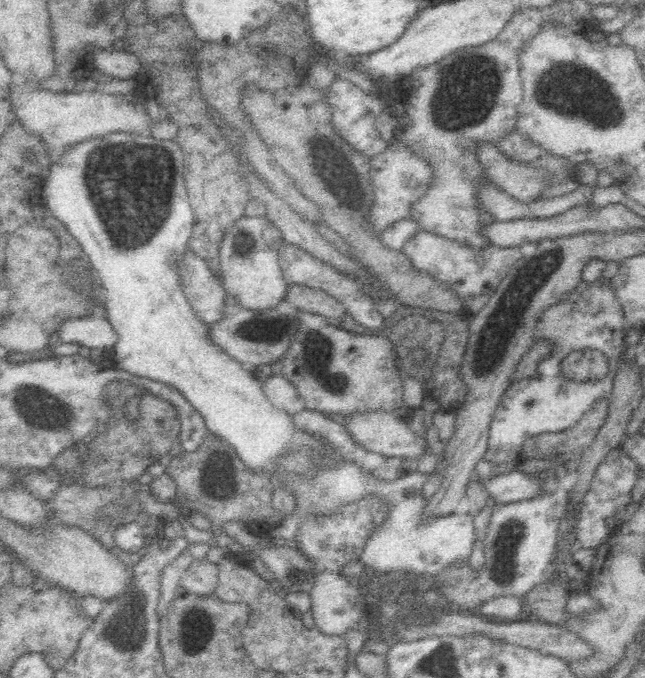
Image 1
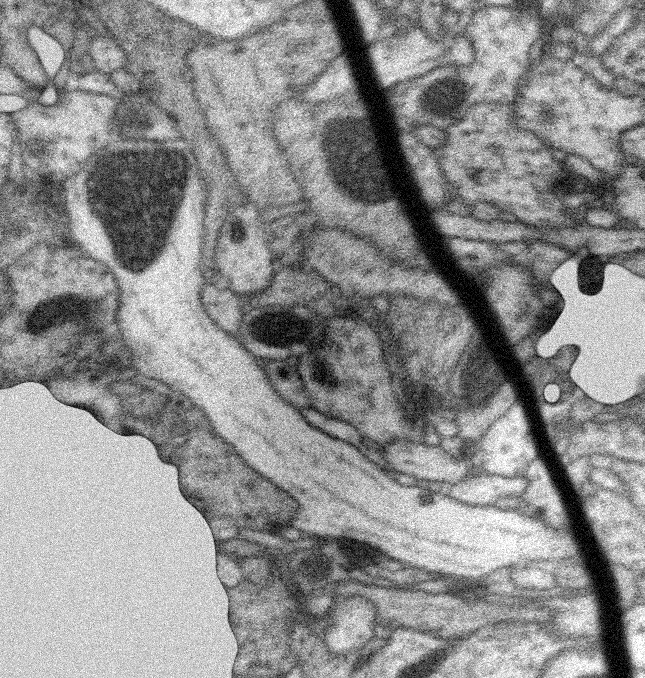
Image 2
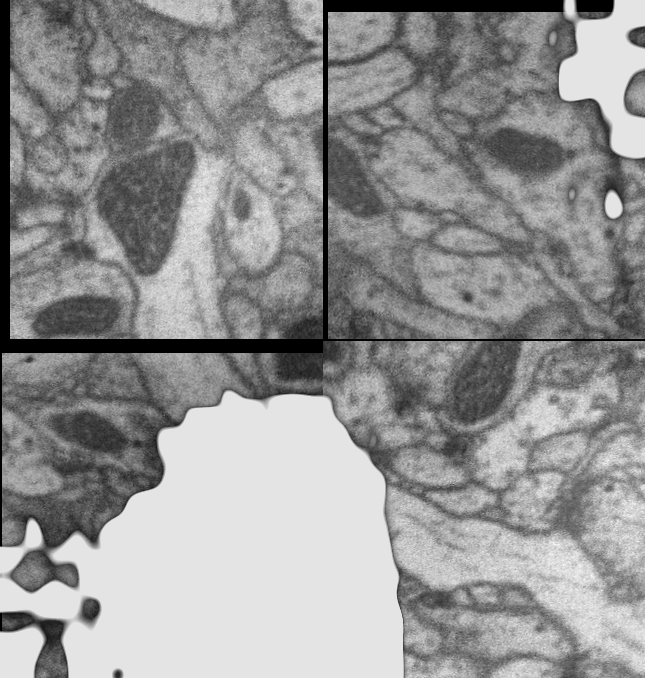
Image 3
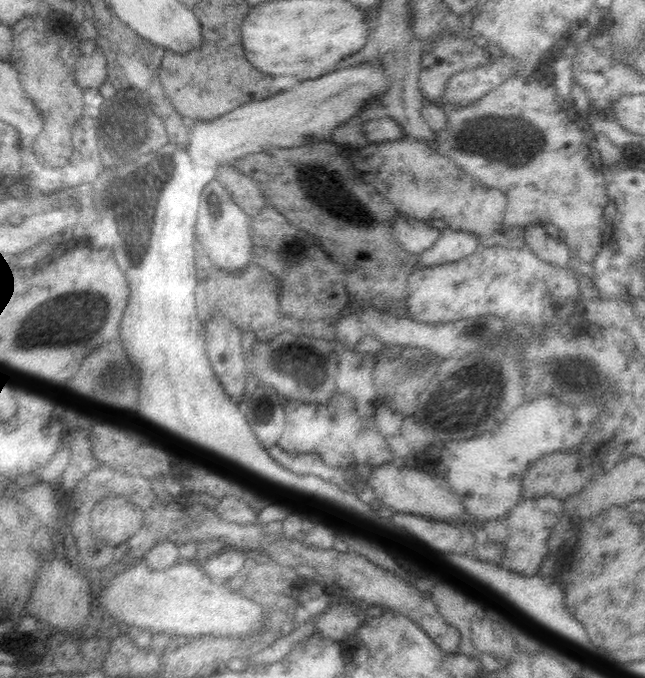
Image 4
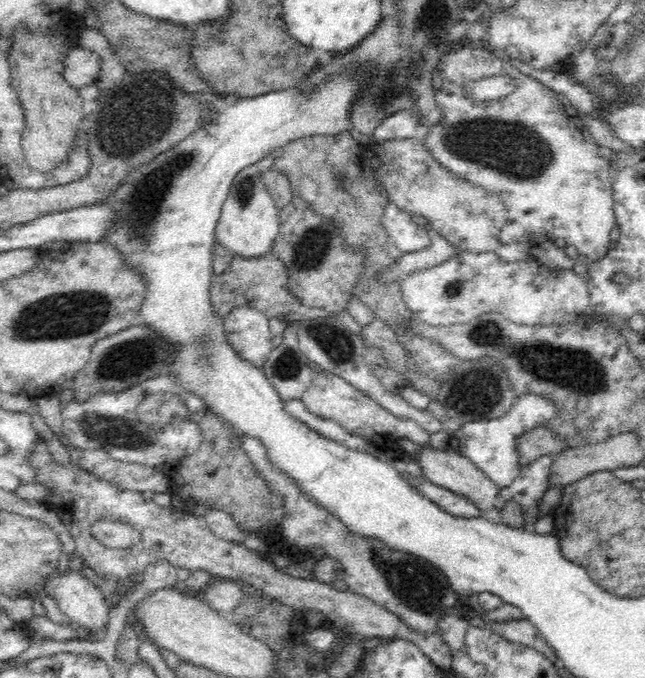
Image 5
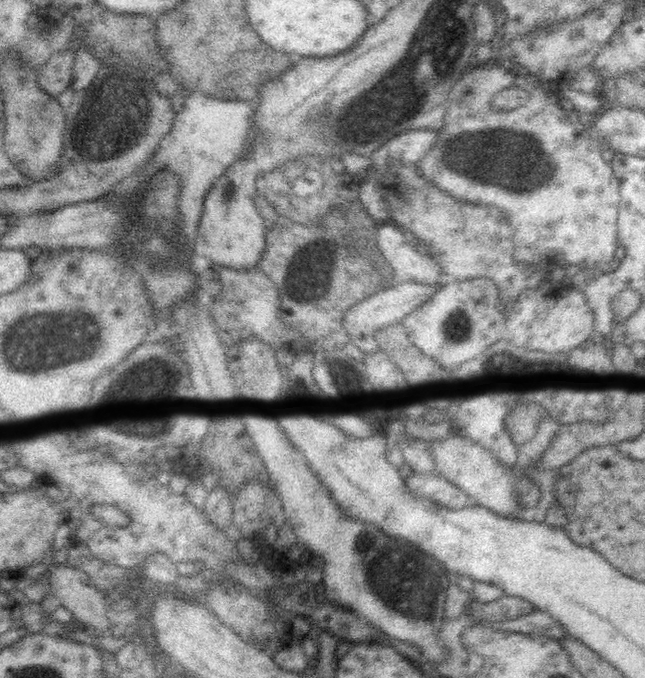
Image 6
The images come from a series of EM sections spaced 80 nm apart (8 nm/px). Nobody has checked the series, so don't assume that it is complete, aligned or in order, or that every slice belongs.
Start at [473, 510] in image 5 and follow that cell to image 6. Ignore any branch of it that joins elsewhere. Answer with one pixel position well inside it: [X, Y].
[436, 488]

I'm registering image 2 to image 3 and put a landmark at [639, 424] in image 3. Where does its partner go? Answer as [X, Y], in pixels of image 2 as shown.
[602, 417]

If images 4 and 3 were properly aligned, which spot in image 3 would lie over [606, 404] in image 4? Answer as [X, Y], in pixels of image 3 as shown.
[597, 398]

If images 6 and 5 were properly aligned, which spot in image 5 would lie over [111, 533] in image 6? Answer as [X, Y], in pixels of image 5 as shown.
[117, 550]

